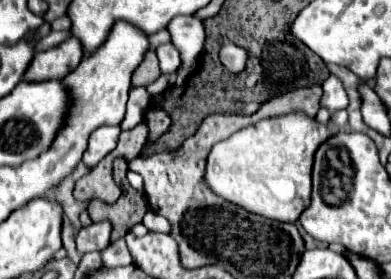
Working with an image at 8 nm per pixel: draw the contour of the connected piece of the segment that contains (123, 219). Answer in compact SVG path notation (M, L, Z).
M124 158L114 160L114 182L122 188L122 196L114 204L102 204L100 200L92 200L88 206L88 214L92 220L110 220L112 222L112 240L122 238L134 224L140 224L144 214L148 212L148 200L142 192L132 190L126 180L128 162Z

